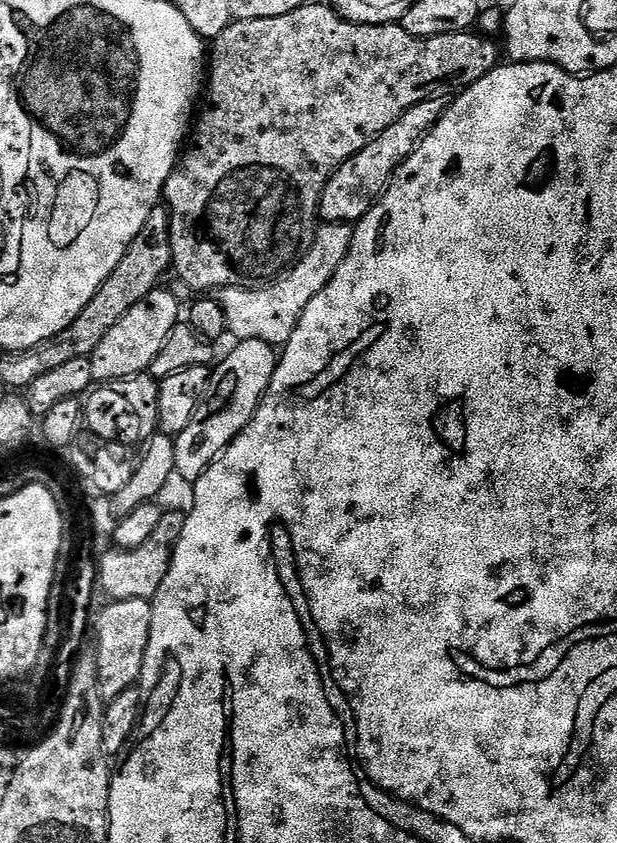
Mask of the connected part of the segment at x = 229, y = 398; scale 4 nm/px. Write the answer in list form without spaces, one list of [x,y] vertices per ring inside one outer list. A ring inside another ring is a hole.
[[[241,340],[235,346],[237,348],[224,361],[221,359],[215,365],[208,394],[194,414],[190,426],[186,426],[186,430],[175,437],[176,476],[179,479],[195,482],[216,461],[233,438],[252,421],[274,378],[278,352],[273,345],[261,340]]]

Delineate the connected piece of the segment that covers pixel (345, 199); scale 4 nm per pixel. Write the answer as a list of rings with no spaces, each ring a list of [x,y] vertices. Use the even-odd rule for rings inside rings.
[[[440,98],[423,100],[418,102],[410,110],[394,122],[377,136],[370,146],[358,150],[358,154],[351,156],[341,168],[330,178],[326,190],[320,199],[320,220],[329,224],[350,224],[355,225],[357,220],[361,220],[376,204],[376,201],[384,195],[388,183],[392,180],[392,175],[400,164],[414,154],[414,150],[421,144],[429,132],[434,130],[434,126],[442,118],[446,107],[445,101]]]

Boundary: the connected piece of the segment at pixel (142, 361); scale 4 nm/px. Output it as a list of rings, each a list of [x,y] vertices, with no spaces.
[[[161,286],[146,294],[146,298],[138,302],[138,306],[126,310],[126,314],[122,314],[122,318],[118,318],[118,322],[110,326],[106,338],[98,342],[98,350],[94,350],[90,357],[94,381],[125,380],[147,373],[151,369],[166,338],[170,338],[170,330],[174,330],[174,326],[182,320],[180,300],[174,293],[167,292],[166,288]]]

